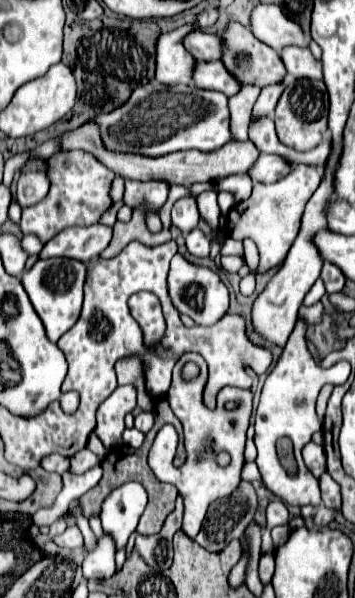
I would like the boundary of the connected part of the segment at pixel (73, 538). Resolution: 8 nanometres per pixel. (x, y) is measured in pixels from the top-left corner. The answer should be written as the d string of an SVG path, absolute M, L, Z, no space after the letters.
M77 526L67 528L61 536L55 538L55 544L57 544L57 546L63 546L63 548L83 548L81 530L79 530Z

